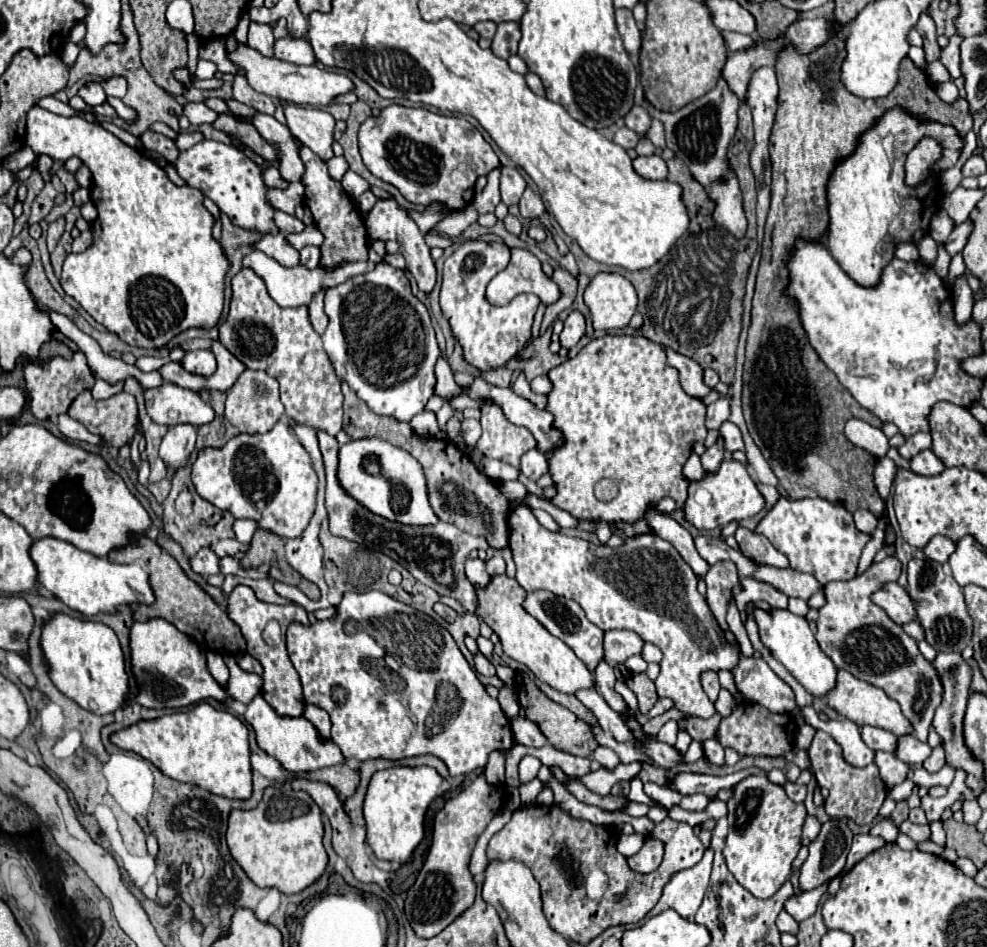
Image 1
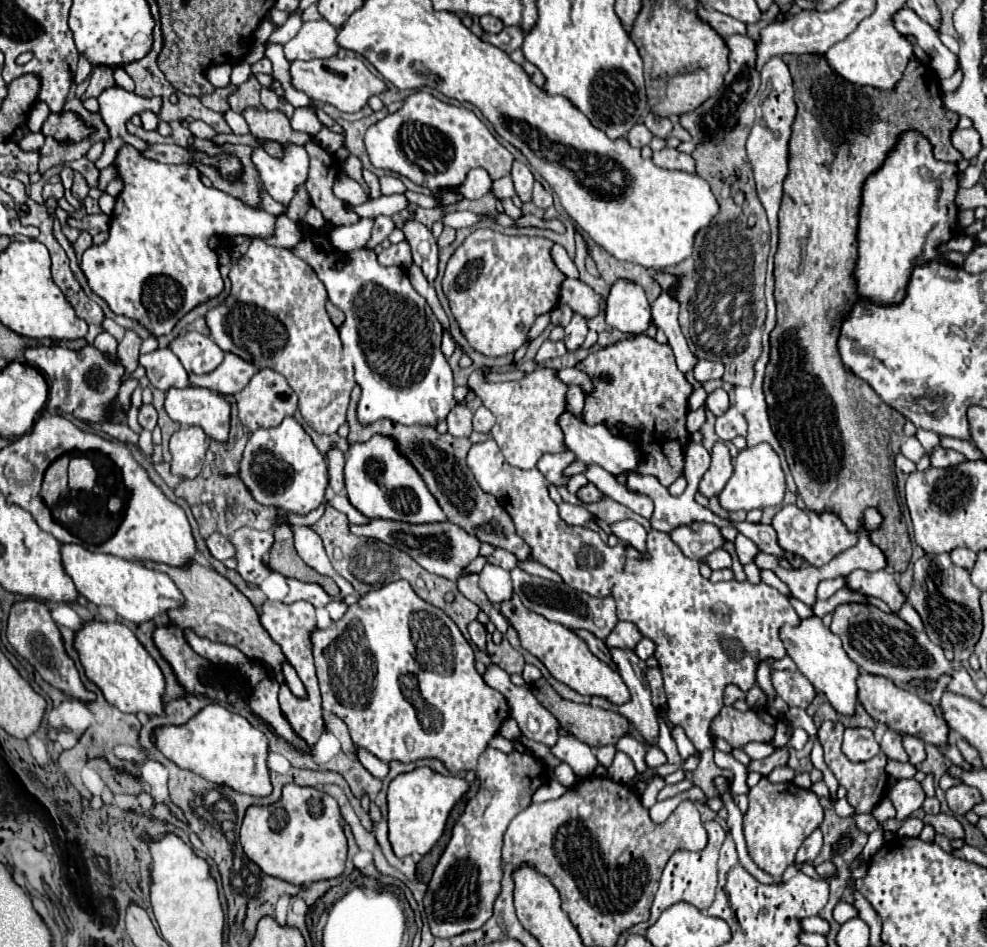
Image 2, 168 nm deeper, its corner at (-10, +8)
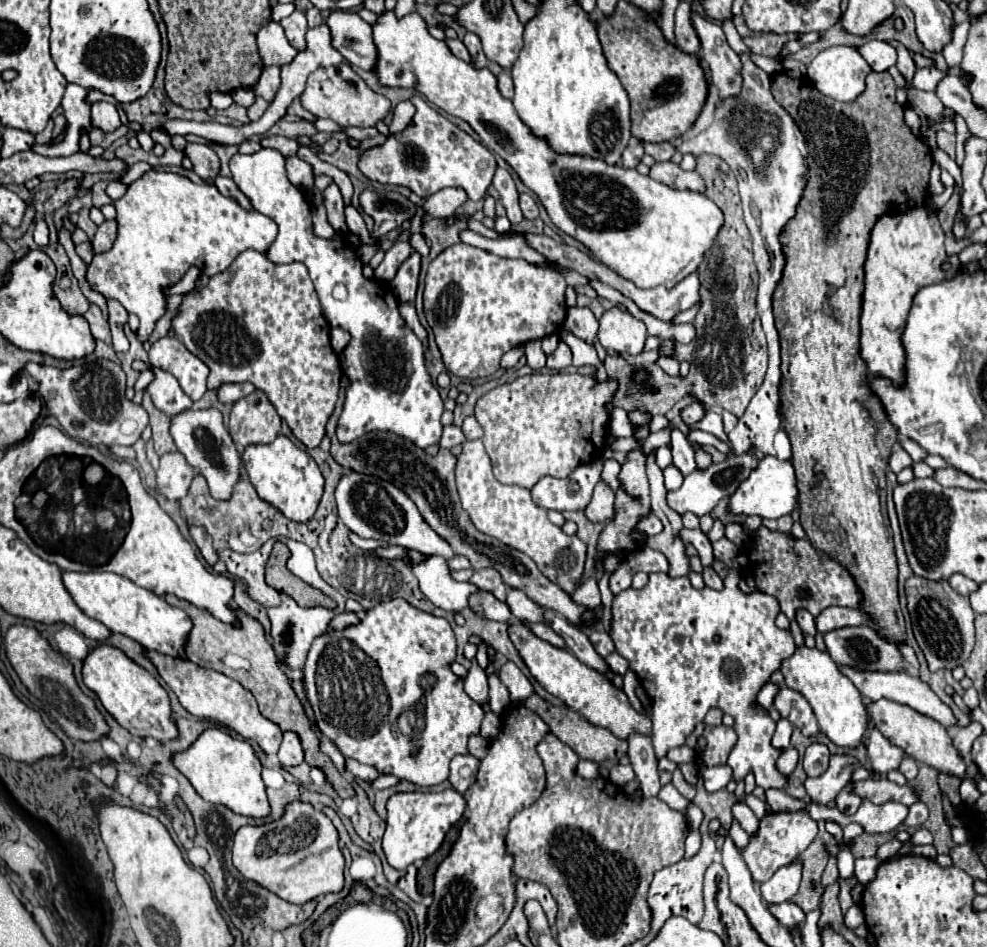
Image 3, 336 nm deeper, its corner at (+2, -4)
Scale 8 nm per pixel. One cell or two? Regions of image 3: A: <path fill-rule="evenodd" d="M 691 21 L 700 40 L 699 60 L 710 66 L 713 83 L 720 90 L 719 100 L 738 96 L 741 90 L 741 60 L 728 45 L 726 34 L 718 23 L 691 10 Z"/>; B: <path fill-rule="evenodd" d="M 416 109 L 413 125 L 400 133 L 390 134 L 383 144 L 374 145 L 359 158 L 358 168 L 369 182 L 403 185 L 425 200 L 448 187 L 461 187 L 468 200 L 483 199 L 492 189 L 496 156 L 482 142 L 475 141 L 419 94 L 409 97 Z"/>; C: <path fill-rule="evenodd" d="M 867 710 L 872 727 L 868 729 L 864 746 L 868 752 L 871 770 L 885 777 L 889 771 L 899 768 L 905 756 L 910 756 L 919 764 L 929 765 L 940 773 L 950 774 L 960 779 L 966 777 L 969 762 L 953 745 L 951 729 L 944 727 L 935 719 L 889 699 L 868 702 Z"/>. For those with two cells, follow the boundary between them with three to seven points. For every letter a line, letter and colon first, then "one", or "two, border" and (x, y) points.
A: one
B: one
C: two, border (872, 726), (874, 725), (907, 755)

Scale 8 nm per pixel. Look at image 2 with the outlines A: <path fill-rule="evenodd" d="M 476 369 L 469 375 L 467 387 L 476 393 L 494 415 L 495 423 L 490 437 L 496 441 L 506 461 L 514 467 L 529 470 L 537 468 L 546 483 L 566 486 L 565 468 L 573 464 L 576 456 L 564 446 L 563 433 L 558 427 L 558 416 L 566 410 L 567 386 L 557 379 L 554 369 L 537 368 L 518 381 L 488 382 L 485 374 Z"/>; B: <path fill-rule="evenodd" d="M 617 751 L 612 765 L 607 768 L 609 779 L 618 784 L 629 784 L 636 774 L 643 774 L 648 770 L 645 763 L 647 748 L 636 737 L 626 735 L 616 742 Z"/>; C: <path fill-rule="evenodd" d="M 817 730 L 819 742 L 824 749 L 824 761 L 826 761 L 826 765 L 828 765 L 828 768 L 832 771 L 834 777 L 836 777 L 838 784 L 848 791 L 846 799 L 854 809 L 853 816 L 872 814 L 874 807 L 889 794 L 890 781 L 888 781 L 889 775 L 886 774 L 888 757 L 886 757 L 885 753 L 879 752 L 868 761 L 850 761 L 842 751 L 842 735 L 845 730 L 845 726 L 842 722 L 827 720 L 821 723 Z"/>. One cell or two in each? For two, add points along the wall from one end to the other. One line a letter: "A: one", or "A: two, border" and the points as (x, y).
A: two, border (566, 450), (546, 452), (537, 461), (536, 467)
B: two, border (617, 750), (621, 750), (632, 761), (637, 773)
C: one

